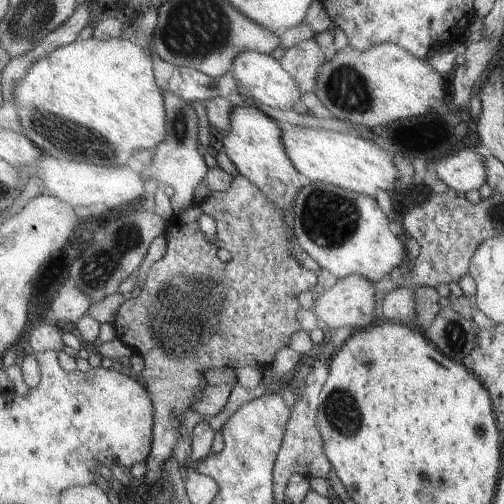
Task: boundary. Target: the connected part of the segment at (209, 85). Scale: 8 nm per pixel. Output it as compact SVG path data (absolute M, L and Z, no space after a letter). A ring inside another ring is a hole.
M175 68L167 84L167 90L191 104L197 100L207 102L211 98L233 98L235 94L239 94L239 84L233 74L213 78L191 68Z

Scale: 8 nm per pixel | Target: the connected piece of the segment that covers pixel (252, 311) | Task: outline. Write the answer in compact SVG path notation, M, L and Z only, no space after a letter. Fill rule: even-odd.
M235 176L227 190L213 192L209 198L193 204L185 212L173 214L165 224L163 238L167 242L167 252L163 258L149 266L143 288L135 290L131 296L125 296L125 302L117 308L111 324L115 328L117 340L123 342L133 354L141 354L145 358L145 366L139 372L139 378L155 402L151 456L145 460L143 478L147 486L167 480L163 464L173 456L173 448L183 432L183 412L187 408L193 410L191 404L203 396L203 388L207 384L201 372L221 366L235 370L251 366L263 374L275 352L287 346L291 336L301 330L297 322L299 304L295 296L307 290L317 292L321 284L313 270L303 268L299 260L289 254L289 230L281 212L271 202L267 202L265 194L245 176ZM201 214L207 214L217 222L217 236L213 240L207 240L195 222ZM219 248L225 248L231 254L227 262L219 262Z

